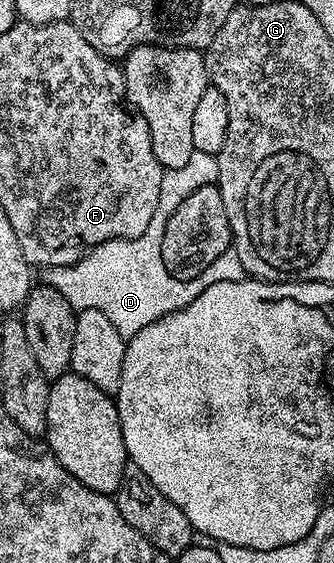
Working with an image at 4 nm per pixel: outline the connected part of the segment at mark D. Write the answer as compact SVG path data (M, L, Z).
M193 151L184 166L163 171L163 182L159 186L159 206L155 206L155 218L151 218L151 226L147 226L143 234L133 240L108 240L90 248L79 262L46 268L43 272L44 283L59 290L59 294L63 294L63 298L67 298L67 302L71 302L77 312L88 308L103 310L103 314L115 322L121 337L126 342L129 341L132 336L139 334L139 330L151 326L151 322L178 312L199 298L203 287L200 279L179 280L167 270L161 257L163 230L187 194L199 190L199 186L216 183L217 157Z

